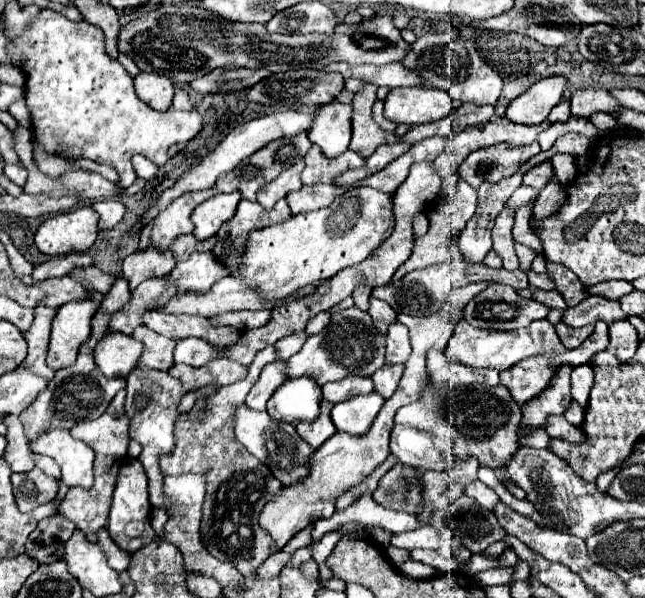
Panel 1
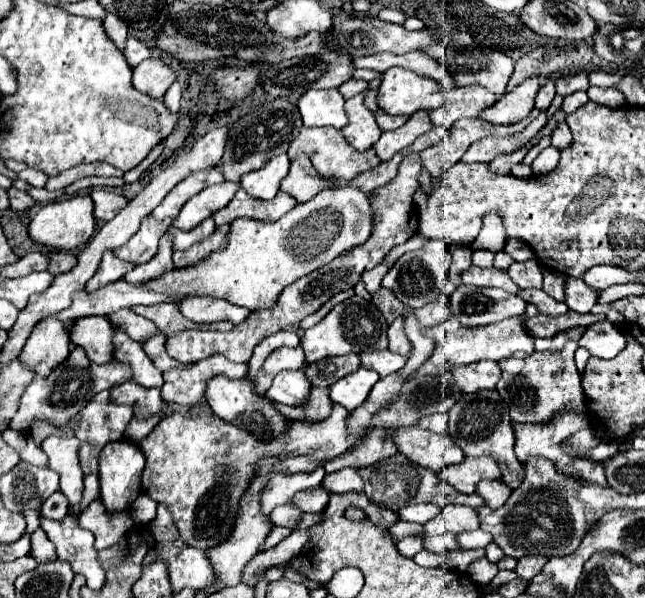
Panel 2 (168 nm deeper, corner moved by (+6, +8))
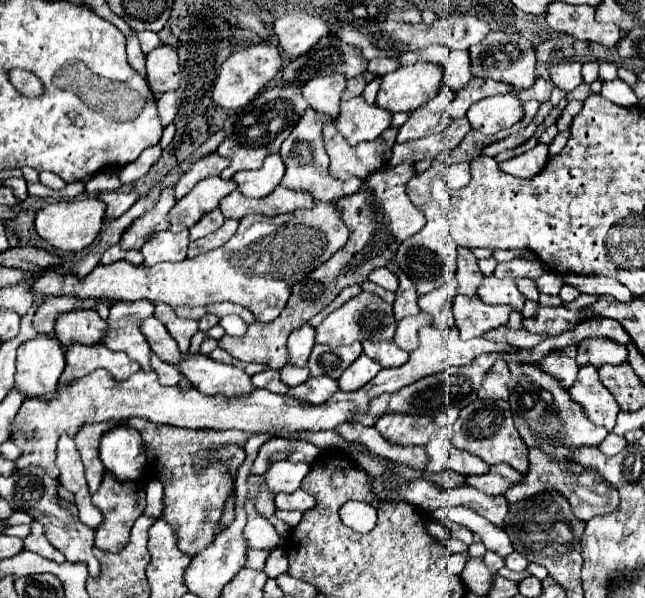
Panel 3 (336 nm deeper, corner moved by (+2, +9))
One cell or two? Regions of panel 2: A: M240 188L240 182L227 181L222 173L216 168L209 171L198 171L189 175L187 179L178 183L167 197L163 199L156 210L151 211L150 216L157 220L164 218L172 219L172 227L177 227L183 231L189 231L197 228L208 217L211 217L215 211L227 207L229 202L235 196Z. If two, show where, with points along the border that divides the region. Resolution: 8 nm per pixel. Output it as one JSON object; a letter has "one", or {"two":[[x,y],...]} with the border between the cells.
{"A":{"two":[[225,181],[210,184],[197,192],[178,211],[173,220]]}}

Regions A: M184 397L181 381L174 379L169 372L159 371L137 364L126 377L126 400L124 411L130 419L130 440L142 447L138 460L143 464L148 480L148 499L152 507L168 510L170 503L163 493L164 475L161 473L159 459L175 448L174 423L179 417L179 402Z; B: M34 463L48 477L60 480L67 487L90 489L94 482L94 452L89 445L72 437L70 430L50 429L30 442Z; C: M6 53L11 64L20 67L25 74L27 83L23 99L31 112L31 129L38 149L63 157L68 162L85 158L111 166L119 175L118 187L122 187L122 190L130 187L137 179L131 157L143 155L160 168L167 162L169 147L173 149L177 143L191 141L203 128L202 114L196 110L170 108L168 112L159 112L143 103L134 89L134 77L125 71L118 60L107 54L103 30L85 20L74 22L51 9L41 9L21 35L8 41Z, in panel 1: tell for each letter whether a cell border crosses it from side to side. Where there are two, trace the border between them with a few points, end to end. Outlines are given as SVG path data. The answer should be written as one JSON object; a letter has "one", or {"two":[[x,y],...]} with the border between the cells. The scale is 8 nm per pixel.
{"A":"one","B":{"two":[[33,455],[38,453],[49,457],[58,466],[60,479]]},"C":"one"}

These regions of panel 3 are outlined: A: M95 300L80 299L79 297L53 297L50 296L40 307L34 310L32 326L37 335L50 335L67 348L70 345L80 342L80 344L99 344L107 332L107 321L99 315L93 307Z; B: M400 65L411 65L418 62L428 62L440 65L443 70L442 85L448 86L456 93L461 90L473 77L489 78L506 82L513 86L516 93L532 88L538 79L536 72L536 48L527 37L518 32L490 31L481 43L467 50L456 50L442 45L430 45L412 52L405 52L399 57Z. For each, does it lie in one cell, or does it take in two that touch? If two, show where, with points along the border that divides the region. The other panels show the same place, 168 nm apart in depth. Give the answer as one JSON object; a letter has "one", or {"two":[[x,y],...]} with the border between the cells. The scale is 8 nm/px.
{"A":{"two":[[92,308],[70,309],[62,313],[54,322],[53,335]]},"B":{"two":[[469,49],[470,68],[474,76]]}}

